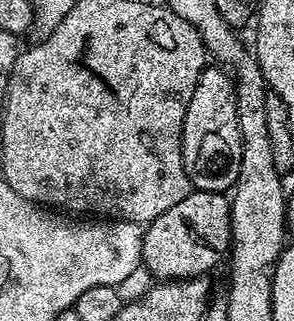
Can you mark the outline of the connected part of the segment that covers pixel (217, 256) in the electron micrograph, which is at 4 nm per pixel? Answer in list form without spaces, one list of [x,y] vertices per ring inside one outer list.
[[[191,190],[183,202],[171,206],[164,214],[159,214],[144,229],[143,250],[141,262],[149,270],[151,276],[164,282],[170,278],[174,280],[188,280],[195,276],[205,276],[220,262],[226,259],[233,239],[233,206],[230,197],[224,192],[198,192]]]

